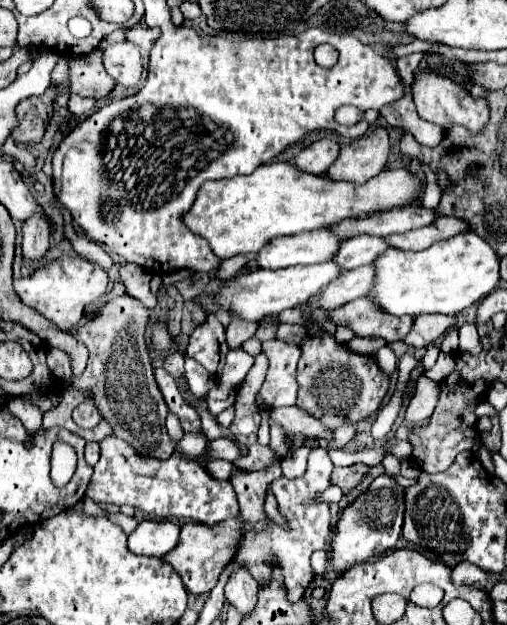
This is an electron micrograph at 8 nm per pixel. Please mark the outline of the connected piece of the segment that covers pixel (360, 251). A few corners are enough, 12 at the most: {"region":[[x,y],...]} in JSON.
{"region":[[360,235],[340,245],[336,263],[356,269],[388,249],[386,237]]}

